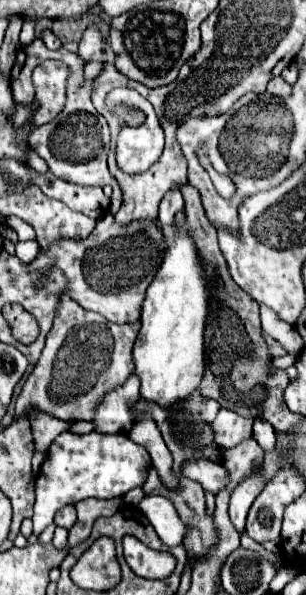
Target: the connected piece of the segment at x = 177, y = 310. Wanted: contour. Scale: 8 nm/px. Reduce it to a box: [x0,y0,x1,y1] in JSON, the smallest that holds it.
[132,186,210,409]

